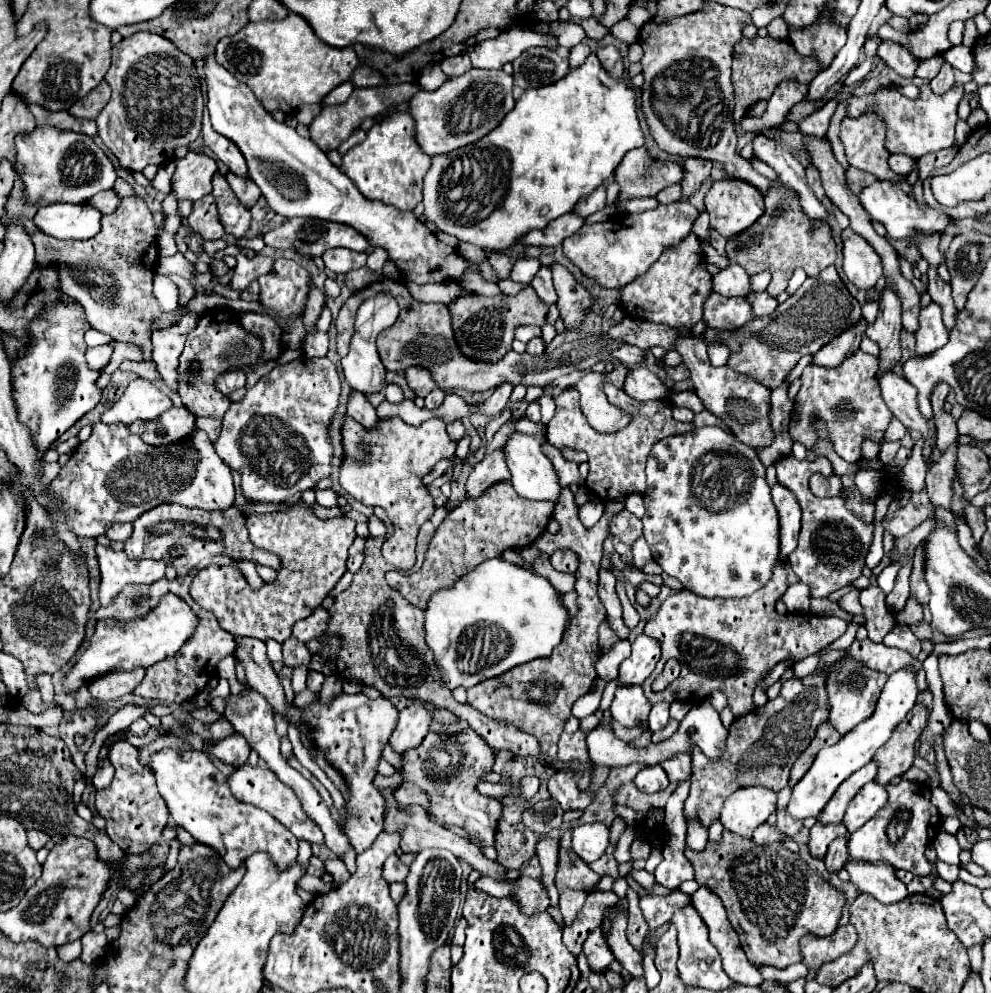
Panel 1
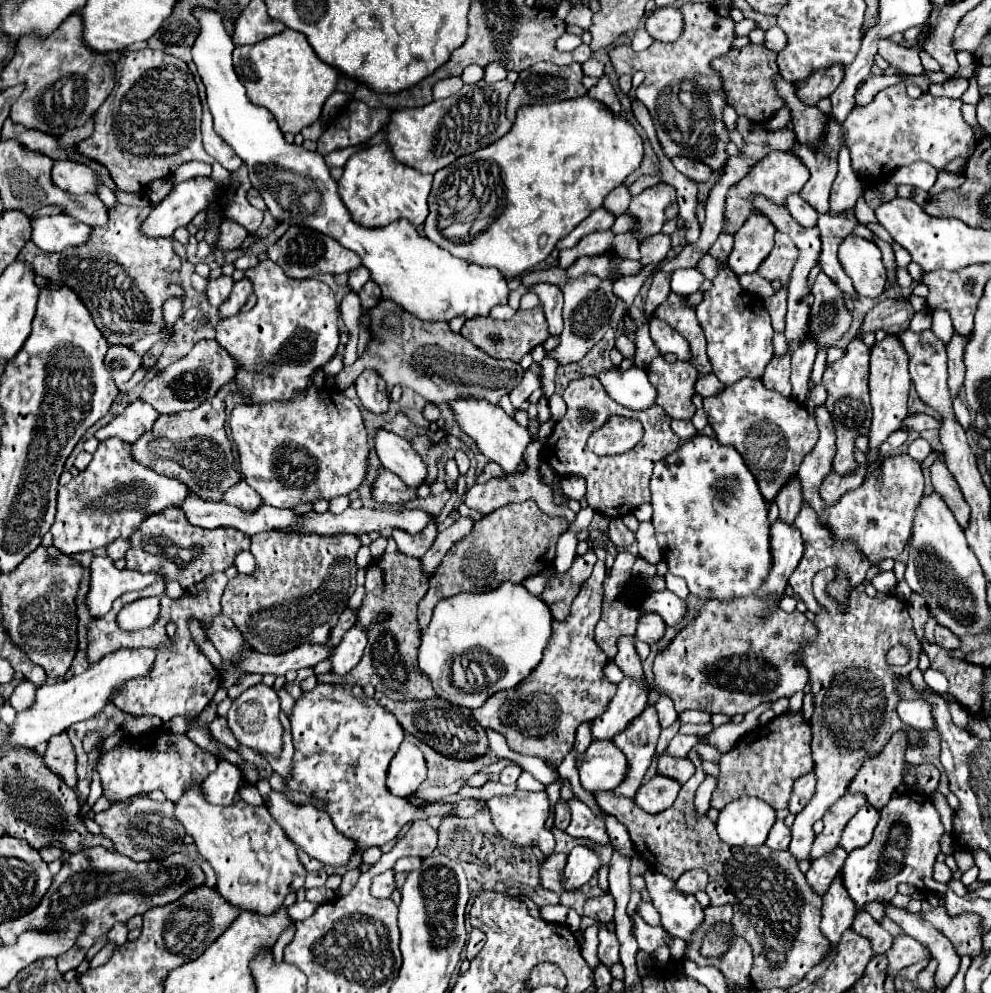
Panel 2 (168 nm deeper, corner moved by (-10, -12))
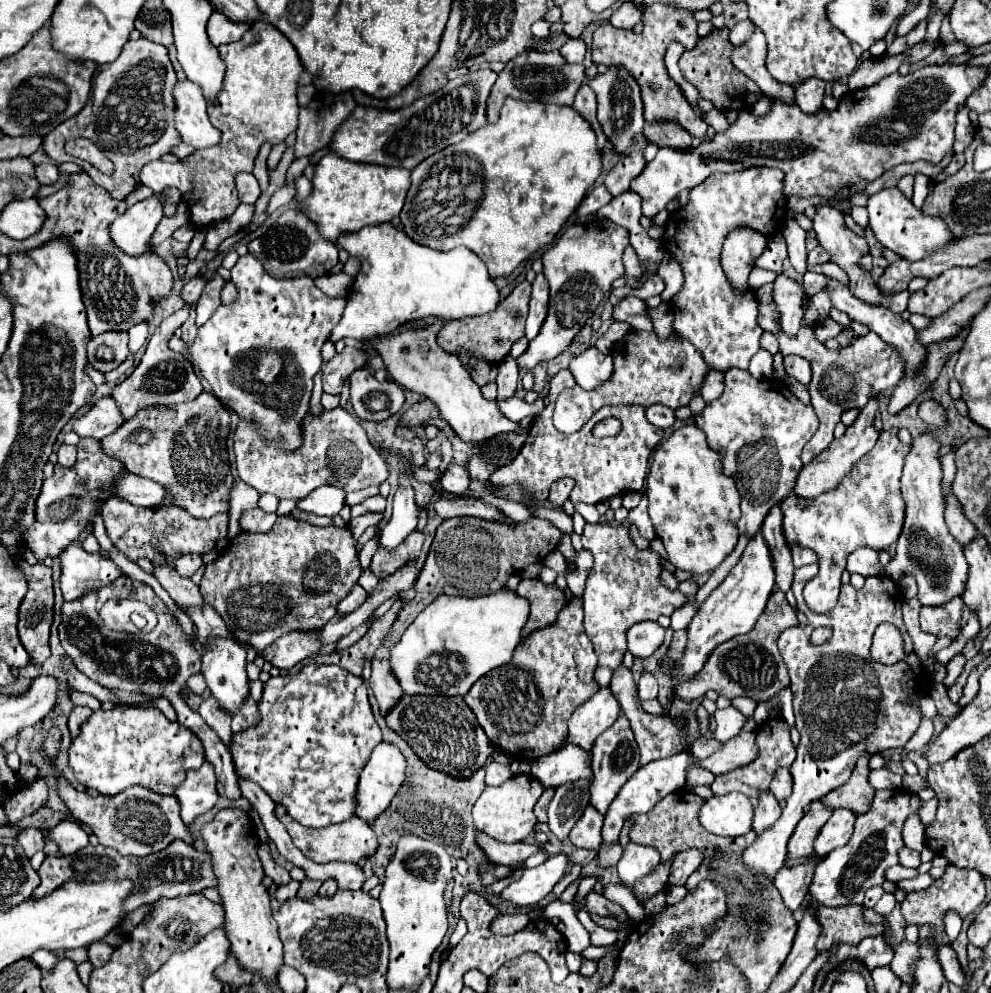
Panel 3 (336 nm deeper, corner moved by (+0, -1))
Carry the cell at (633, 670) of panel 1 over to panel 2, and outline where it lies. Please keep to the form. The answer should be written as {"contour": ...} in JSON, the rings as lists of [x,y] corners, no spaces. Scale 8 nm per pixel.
{"contour":[[[624,678],[618,684],[616,696],[608,704],[606,712],[592,722],[592,740],[612,740],[620,734],[642,710],[648,706],[646,700],[648,684],[636,682],[632,678]]]}

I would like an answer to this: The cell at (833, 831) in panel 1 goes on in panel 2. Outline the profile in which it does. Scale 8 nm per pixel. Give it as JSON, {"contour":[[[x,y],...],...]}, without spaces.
{"contour":[[[834,848],[834,852],[826,854],[826,856],[820,856],[816,860],[812,860],[812,866],[810,870],[806,872],[806,880],[810,884],[810,888],[814,892],[818,892],[818,896],[824,896],[826,890],[830,888],[832,880],[838,876],[838,872],[842,870],[842,864],[846,860],[846,852],[844,848]]]}

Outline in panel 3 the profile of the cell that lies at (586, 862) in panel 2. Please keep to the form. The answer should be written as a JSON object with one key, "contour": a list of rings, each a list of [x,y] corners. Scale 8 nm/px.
{"contour":[[[560,851],[556,855],[550,855],[542,865],[534,869],[526,869],[520,879],[512,881],[502,891],[502,897],[512,901],[514,905],[536,905],[568,873],[568,867],[570,867],[570,859],[566,853]]]}

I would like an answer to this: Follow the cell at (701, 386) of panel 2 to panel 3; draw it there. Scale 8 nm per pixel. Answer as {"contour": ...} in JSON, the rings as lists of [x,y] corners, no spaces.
{"contour":[[[710,369],[710,371],[704,375],[702,387],[700,387],[704,401],[706,401],[706,403],[708,403],[708,401],[714,401],[716,397],[720,397],[722,389],[724,389],[724,373]]]}

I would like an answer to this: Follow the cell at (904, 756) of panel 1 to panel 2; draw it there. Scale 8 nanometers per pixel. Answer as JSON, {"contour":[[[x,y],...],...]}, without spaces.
{"contour":[[[896,732],[890,742],[886,744],[884,752],[876,758],[870,758],[864,762],[856,778],[850,782],[848,792],[852,794],[864,794],[866,804],[882,810],[888,800],[892,798],[896,786],[904,782],[902,768],[904,768],[904,752],[906,752],[906,740],[904,732]]]}

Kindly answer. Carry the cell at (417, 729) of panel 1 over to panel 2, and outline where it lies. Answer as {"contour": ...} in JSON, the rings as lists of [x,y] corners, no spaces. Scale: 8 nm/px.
{"contour":[[[402,742],[388,766],[386,788],[390,794],[408,798],[426,778],[426,762],[422,752],[412,742]]]}

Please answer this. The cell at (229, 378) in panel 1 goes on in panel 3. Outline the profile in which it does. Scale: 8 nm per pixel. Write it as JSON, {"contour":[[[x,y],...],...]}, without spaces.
{"contour":[[[202,391],[186,403],[140,409],[116,433],[102,439],[102,449],[110,457],[124,461],[130,473],[168,485],[174,505],[188,509],[194,517],[208,519],[228,511],[228,489],[234,481],[226,451],[228,431],[228,411],[210,391]]]}

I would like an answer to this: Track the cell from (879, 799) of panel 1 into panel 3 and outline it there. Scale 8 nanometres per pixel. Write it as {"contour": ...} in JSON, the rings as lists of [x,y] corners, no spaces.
{"contour":[[[836,809],[828,819],[828,823],[824,825],[824,829],[820,829],[820,835],[816,837],[814,855],[826,857],[832,849],[846,845],[854,833],[856,817],[858,815],[850,809]]]}

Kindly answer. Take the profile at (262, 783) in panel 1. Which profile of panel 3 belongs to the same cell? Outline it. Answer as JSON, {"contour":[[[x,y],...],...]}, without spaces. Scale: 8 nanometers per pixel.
{"contour":[[[276,805],[276,817],[280,821],[284,821],[292,843],[310,859],[314,859],[316,863],[328,863],[328,861],[352,861],[356,863],[360,857],[368,857],[376,851],[378,841],[374,831],[370,829],[370,825],[362,819],[348,819],[344,823],[336,823],[336,825],[328,825],[328,827],[320,827],[320,829],[312,829],[312,827],[304,827],[298,821],[294,821],[292,817],[288,817],[288,811],[284,805]]]}

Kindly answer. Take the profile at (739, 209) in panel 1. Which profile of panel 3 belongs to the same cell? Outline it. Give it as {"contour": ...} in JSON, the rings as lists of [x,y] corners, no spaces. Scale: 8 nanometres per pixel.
{"contour":[[[736,227],[722,247],[722,269],[736,289],[748,289],[748,273],[752,263],[760,257],[768,243],[768,237],[750,227]]]}

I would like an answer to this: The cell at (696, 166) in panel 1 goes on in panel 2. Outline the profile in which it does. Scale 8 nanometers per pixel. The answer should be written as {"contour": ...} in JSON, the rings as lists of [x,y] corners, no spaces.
{"contour":[[[676,156],[672,162],[678,172],[682,172],[686,178],[690,178],[694,182],[706,182],[712,176],[712,168],[706,168],[706,164],[698,162],[698,160],[690,160],[686,156]]]}

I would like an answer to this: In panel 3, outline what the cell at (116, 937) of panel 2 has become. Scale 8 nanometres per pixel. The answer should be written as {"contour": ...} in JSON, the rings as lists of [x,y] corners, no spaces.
{"contour":[[[104,939],[94,941],[94,943],[88,947],[88,957],[90,957],[90,961],[92,961],[94,967],[104,965],[104,961],[108,961],[110,953],[112,953],[112,947],[110,947]]]}

